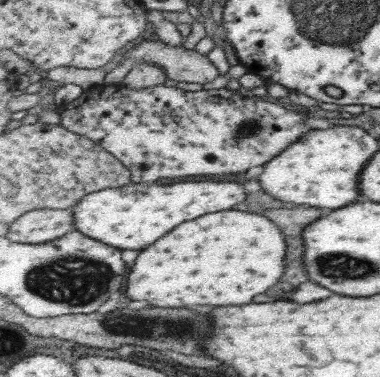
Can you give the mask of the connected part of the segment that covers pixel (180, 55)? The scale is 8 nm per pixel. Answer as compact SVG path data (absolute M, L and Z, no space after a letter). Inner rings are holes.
M142 40L140 43L136 43L135 47L127 51L124 55L124 60L119 63L112 71L108 72L105 77L105 86L121 85L124 82L124 78L132 71L132 68L138 63L152 62L152 64L158 64L166 70L168 79L173 79L176 82L186 83L210 83L218 77L220 71L218 67L212 64L212 61L208 59L206 55L200 55L198 51L194 49L184 49L182 45L176 45L176 47L170 47L165 42L159 40Z

